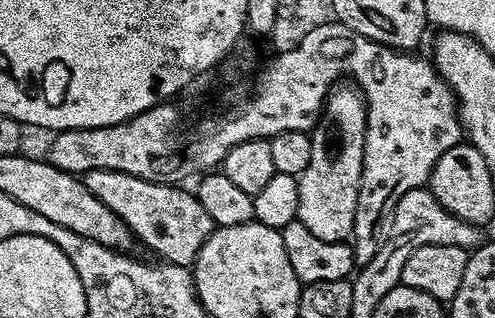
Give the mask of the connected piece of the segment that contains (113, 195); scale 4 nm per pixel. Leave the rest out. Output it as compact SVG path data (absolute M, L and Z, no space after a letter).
M94 170L83 173L84 185L94 193L126 226L133 232L135 239L140 240L152 252L157 252L161 261L170 264L191 266L196 263L202 246L209 240L214 231L210 214L202 207L202 202L184 186L174 184L155 184L130 174Z

